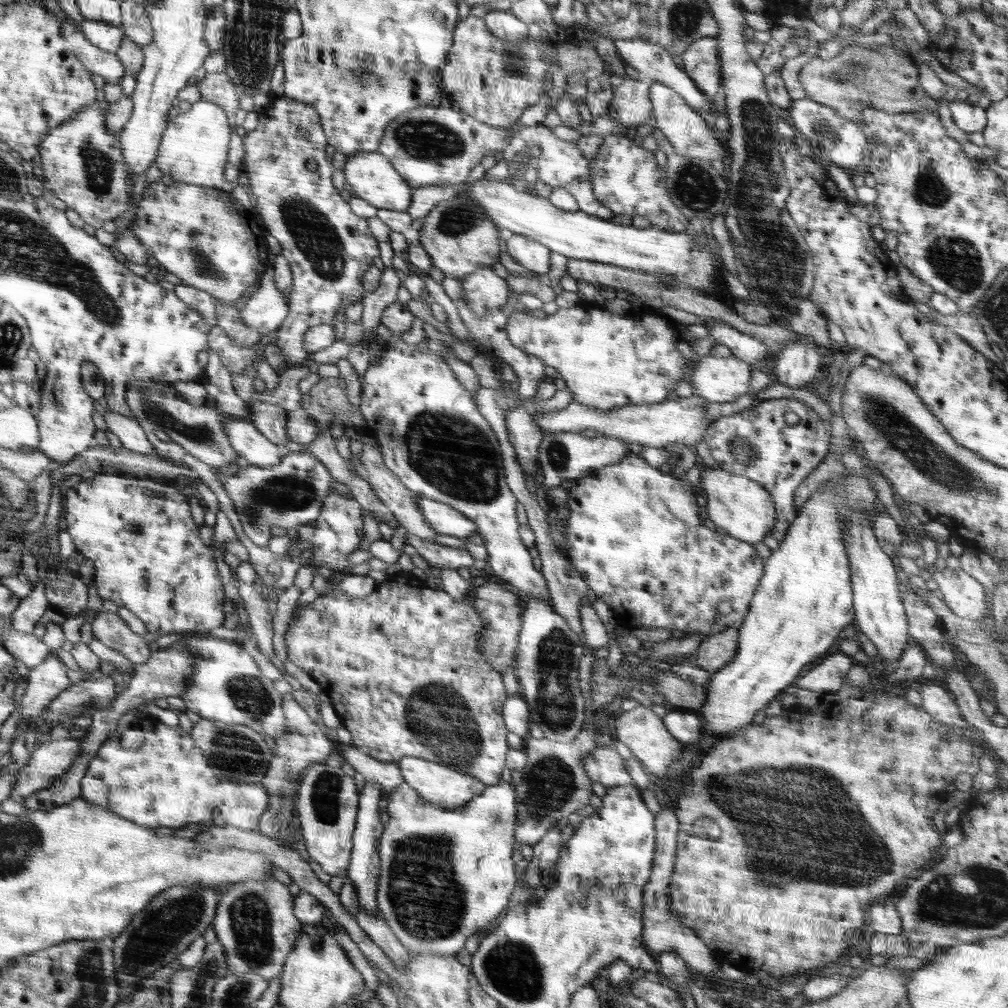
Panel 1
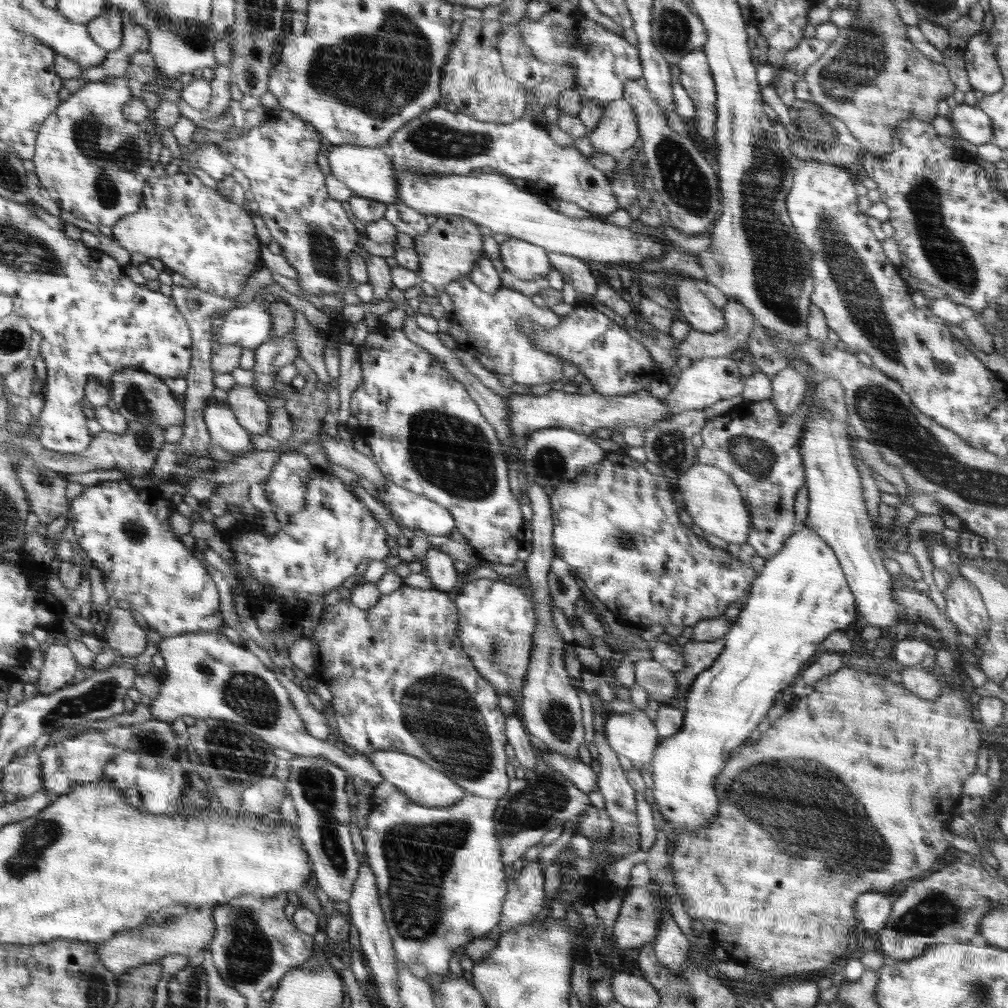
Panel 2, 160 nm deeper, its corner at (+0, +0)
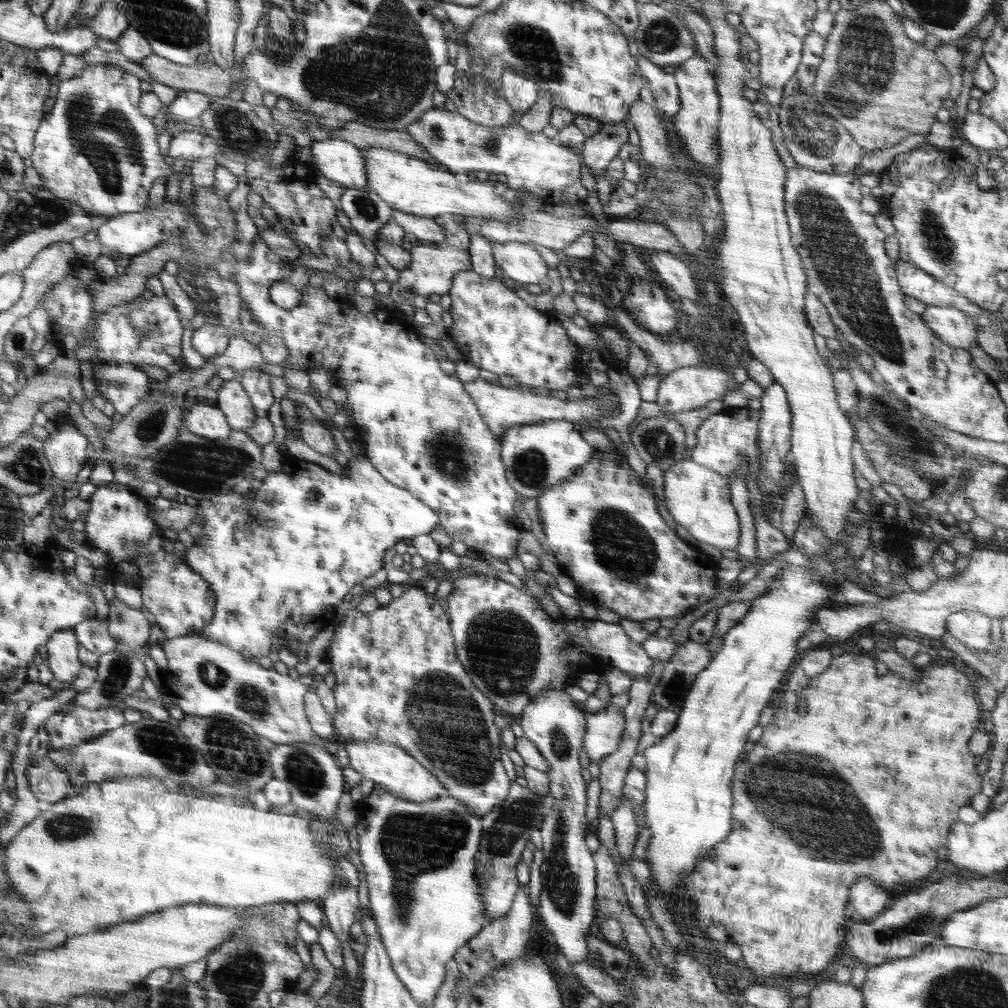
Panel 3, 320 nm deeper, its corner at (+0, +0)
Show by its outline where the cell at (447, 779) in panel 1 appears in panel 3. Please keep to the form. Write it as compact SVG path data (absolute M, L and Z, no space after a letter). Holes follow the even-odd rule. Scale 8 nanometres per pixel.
M356 740L356 742L343 743L343 745L346 752L348 752L349 765L364 780L373 780L376 785L383 787L386 792L391 793L393 796L416 803L426 802L426 800L438 798L438 796L448 796L443 784L440 784L436 777L428 772L427 768L424 768L403 748L380 740L372 740L370 742Z

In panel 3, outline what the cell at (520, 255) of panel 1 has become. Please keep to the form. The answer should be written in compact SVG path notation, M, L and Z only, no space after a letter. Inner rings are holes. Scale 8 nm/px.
M493 243L494 261L504 276L524 284L546 284L548 266L542 256L528 243Z

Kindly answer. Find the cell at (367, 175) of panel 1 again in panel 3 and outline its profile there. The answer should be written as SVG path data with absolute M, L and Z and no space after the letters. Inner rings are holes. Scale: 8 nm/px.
M338 138L315 141L310 146L313 169L318 175L345 188L368 188L364 149Z

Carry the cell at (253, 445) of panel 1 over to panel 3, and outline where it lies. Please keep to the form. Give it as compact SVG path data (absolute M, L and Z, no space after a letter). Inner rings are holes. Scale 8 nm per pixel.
M198 403L192 405L183 414L185 426L192 434L211 439L226 438L232 430L227 417L219 409L206 404Z

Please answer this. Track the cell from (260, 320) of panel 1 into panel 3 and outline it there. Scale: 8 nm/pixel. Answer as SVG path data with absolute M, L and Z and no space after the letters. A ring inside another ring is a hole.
M206 325L194 332L191 337L192 348L203 357L221 355L229 345L234 333L230 329L219 325Z

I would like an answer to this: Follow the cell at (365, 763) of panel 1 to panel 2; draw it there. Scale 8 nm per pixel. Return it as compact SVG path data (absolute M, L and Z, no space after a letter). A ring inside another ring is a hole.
M222 632L164 637L158 645L169 675L167 682L161 686L160 694L149 706L152 719L166 723L173 723L183 716L196 720L230 720L242 724L247 731L276 748L296 755L325 757L336 761L336 766L342 767L350 776L356 775L367 781L372 787L385 781L369 755L358 752L358 755L349 756L345 751L339 753L332 739L325 741L310 736L296 708L292 706L286 688L276 680L274 672L268 670L246 646L232 643Z

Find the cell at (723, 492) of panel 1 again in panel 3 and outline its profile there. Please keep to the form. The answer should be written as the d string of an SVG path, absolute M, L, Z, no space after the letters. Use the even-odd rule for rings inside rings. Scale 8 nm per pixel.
M688 456L676 462L663 474L664 498L670 516L701 545L719 549L734 549L739 543L740 525L736 509L731 504L729 478L705 468Z

